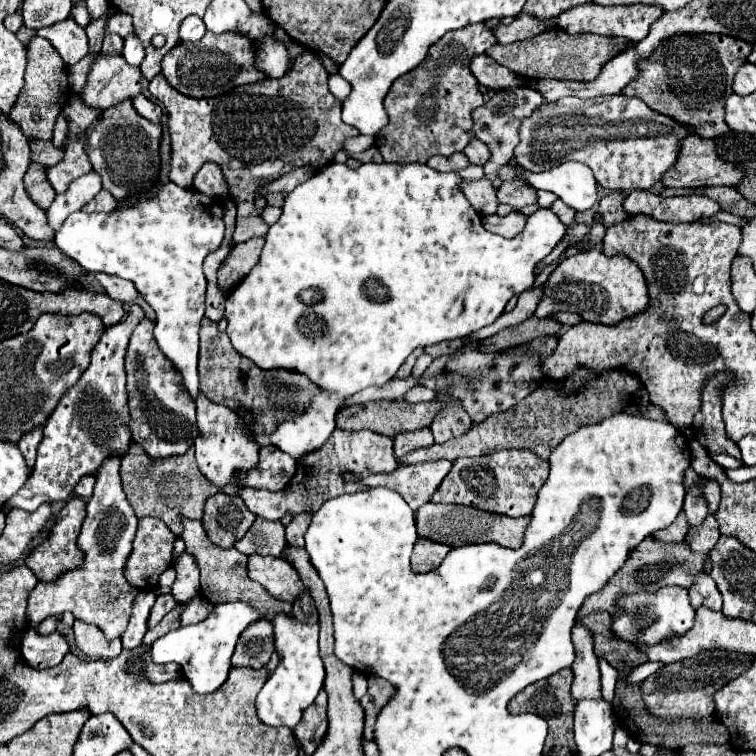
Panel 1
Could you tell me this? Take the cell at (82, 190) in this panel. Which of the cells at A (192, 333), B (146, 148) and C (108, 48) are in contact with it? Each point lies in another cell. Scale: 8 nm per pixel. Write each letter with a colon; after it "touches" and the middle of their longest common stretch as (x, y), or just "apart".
A: touches (66, 217)
B: touches (99, 177)
C: apart

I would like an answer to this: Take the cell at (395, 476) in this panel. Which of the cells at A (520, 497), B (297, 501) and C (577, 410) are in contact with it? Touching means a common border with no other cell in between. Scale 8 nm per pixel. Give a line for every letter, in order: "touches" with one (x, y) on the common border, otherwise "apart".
A: touches (441, 482)
B: touches (364, 477)
C: touches (425, 461)

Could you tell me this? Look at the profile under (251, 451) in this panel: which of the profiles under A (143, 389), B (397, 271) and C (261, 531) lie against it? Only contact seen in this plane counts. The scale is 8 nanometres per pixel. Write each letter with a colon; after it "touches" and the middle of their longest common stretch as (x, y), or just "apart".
A: touches (196, 423)
B: touches (246, 429)
C: apart

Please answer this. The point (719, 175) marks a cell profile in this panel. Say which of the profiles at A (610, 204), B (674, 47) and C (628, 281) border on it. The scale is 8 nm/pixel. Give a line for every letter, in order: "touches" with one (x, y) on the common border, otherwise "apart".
A: apart
B: touches (704, 137)
C: apart

